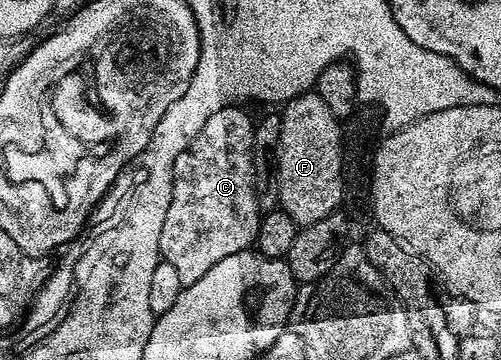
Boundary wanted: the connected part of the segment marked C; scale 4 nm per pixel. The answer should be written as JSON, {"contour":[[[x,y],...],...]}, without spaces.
{"contour":[[[240,106],[219,109],[207,117],[203,129],[175,161],[171,205],[167,205],[167,221],[159,233],[159,249],[162,260],[179,272],[182,287],[199,281],[223,257],[254,246],[263,214],[257,207],[253,174],[254,126]]]}

